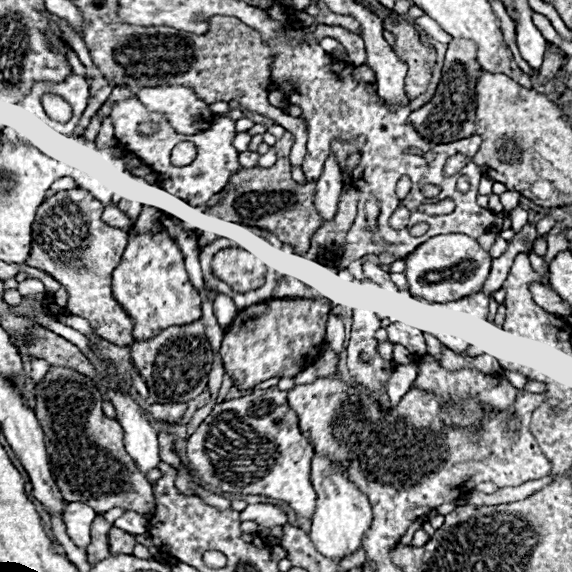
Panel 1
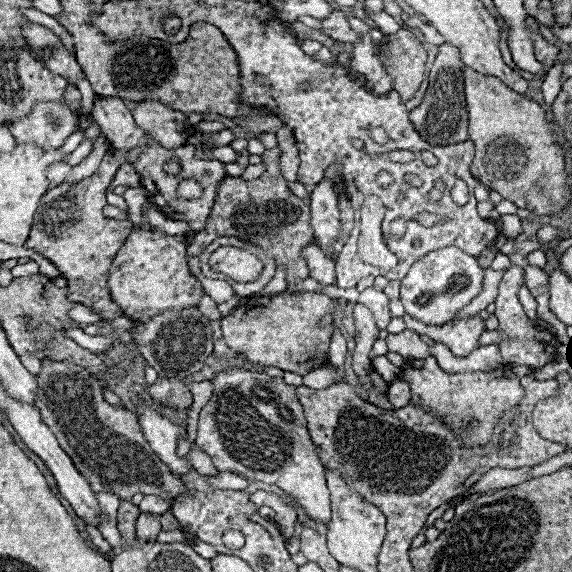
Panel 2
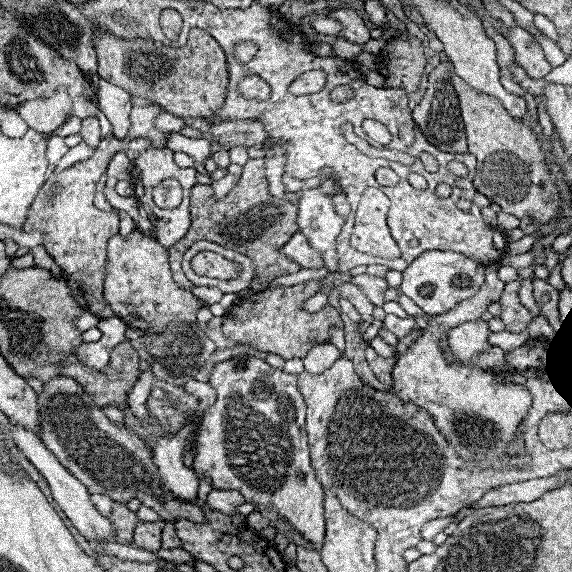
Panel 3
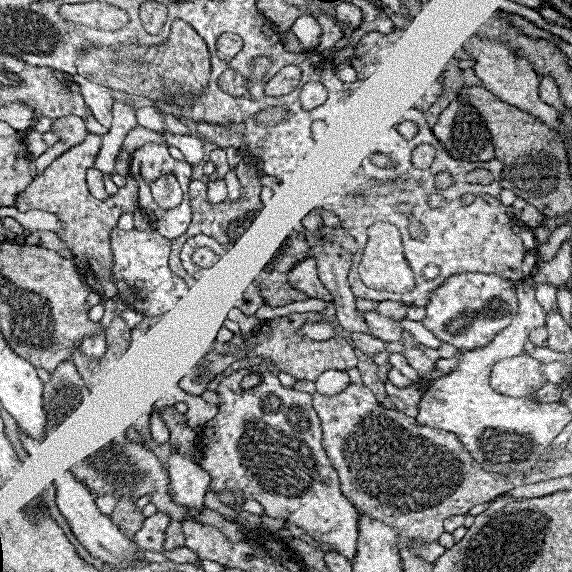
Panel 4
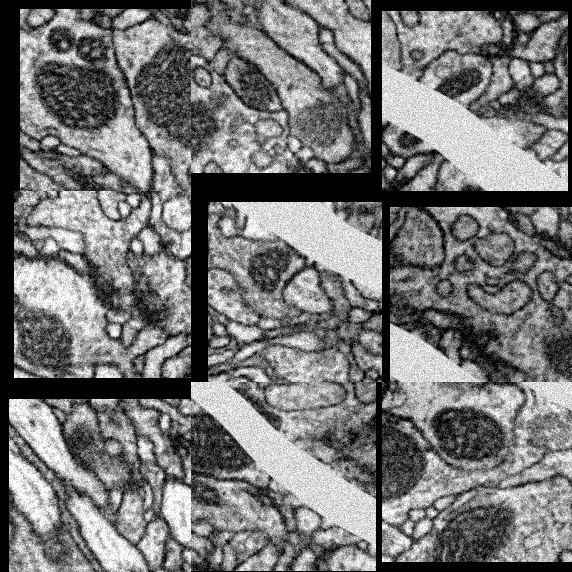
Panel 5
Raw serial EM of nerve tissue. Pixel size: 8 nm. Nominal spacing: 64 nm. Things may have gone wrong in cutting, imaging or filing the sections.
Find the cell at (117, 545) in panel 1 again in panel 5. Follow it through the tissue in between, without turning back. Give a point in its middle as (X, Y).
(153, 547)

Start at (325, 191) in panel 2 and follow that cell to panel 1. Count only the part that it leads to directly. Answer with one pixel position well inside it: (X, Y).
(329, 187)

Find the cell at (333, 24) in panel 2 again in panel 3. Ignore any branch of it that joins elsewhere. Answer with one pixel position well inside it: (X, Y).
(353, 29)

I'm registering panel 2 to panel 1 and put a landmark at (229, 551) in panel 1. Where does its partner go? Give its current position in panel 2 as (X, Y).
(247, 531)

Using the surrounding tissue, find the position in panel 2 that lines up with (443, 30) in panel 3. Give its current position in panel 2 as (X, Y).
(444, 19)

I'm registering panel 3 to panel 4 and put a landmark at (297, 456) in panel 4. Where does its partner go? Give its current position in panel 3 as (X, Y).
(281, 449)

